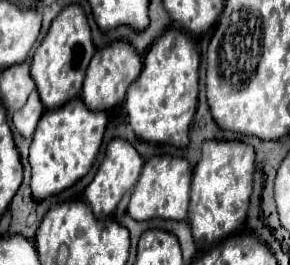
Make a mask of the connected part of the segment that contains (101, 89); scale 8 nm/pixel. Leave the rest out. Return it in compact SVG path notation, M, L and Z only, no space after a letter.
M126 40L110 42L108 46L96 50L96 54L88 66L84 88L82 88L82 100L92 110L114 108L116 104L120 104L124 100L128 84L138 78L140 70L142 70L142 56L132 48L132 42L126 42Z

